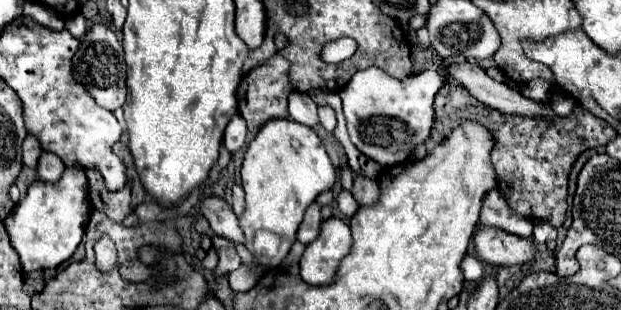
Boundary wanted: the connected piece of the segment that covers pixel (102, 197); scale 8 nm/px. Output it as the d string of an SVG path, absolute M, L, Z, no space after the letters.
M119 140L113 146L113 152L123 160L125 168L127 168L127 184L123 186L123 190L119 192L109 192L103 184L103 178L97 170L85 170L87 174L87 184L89 184L89 200L93 206L97 206L101 212L105 212L111 220L121 222L127 214L131 214L143 200L145 200L145 192L141 188L139 176L131 164L131 154L127 150L127 146Z

